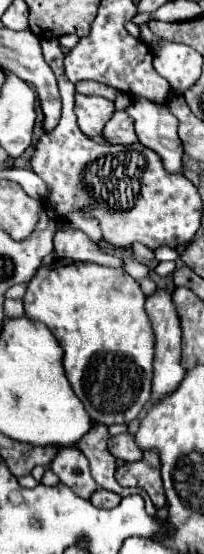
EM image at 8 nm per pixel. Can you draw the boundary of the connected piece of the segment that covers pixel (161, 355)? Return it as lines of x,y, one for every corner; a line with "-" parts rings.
156,290
156,294
146,298
146,314
152,322
154,332
154,380
152,380
152,402
160,402
168,394
172,394
182,382
186,370
180,366
180,320
172,306
172,298
164,290

